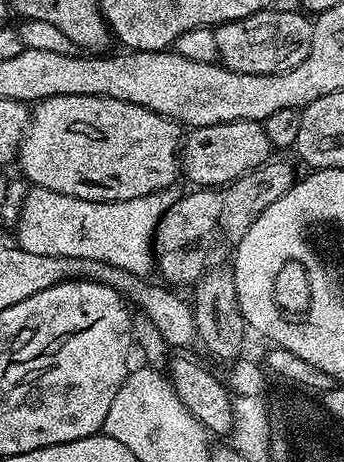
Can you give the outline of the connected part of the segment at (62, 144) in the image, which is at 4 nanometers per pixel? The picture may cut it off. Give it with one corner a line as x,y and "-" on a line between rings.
52,96
37,103
30,115
30,126
22,139
22,146
18,149
16,166
22,169
21,177
31,187
40,189
51,189
53,193
64,193
66,196
79,197
86,201
130,201
136,197
148,196
149,193
169,190
175,185
173,183
180,178
180,151
184,141
184,130
177,122
170,118
160,116
140,104
132,104
115,98
102,98
100,96

